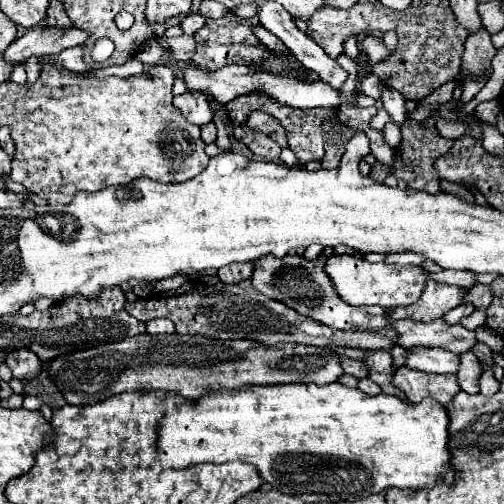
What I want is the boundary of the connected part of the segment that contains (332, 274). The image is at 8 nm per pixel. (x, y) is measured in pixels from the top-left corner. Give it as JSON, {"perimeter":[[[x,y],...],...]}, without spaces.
{"perimeter":[[[331,255],[325,261],[325,273],[331,279],[333,289],[337,295],[355,307],[369,307],[369,305],[381,305],[385,309],[411,305],[421,297],[421,291],[427,281],[427,273],[421,267],[415,265],[389,265],[389,263],[369,263],[361,257],[341,257]]]}

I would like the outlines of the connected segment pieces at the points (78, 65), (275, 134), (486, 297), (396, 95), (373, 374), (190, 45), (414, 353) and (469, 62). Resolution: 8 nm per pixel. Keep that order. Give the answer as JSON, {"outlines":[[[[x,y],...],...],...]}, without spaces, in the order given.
{"outlines":[[[[73,47],[73,49],[67,49],[63,53],[57,53],[57,55],[51,55],[47,59],[55,59],[59,61],[61,65],[65,65],[67,69],[71,71],[89,71],[89,67],[83,63],[81,59],[81,47]]],[[[253,111],[247,119],[247,125],[251,129],[259,129],[263,131],[267,137],[271,137],[273,141],[277,141],[281,147],[287,147],[287,137],[285,137],[285,131],[281,127],[281,123],[271,117],[269,113],[263,113],[263,111]]],[[[475,283],[469,291],[467,291],[467,297],[463,303],[473,303],[477,309],[487,309],[489,303],[493,301],[493,291],[489,285],[483,285],[483,283]]],[[[385,87],[381,93],[381,101],[383,101],[383,109],[391,115],[391,121],[401,125],[405,121],[405,99],[399,91]]],[[[369,349],[367,355],[363,357],[363,363],[369,369],[369,379],[373,379],[383,389],[383,393],[399,395],[401,399],[405,399],[405,395],[401,391],[397,391],[397,387],[391,383],[391,377],[393,377],[393,357],[391,357],[389,351]]],[[[181,35],[181,37],[171,37],[167,39],[169,47],[173,51],[175,61],[179,63],[189,63],[193,53],[195,53],[195,39],[191,35]]],[[[411,347],[403,367],[425,373],[457,373],[459,355],[439,347]]],[[[485,29],[467,37],[463,63],[461,63],[461,73],[465,73],[465,77],[491,71],[489,48],[495,47],[492,44],[491,35]]]]}

